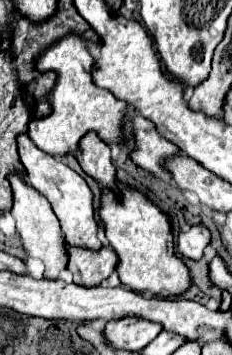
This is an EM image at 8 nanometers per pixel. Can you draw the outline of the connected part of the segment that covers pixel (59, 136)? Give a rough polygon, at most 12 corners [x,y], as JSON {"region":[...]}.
{"region":[[79,35],[35,59],[57,73],[51,115],[31,119],[37,147],[63,157],[87,131],[121,141],[125,103],[93,83]]}

